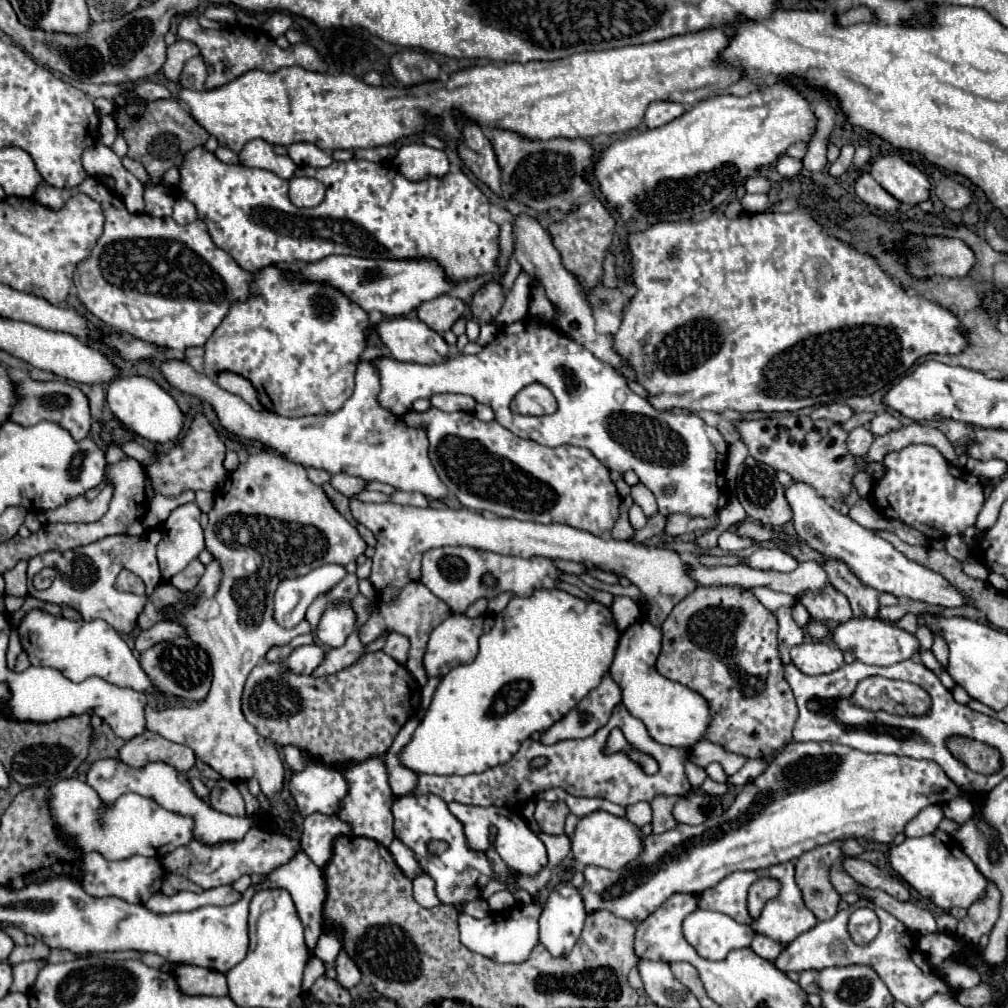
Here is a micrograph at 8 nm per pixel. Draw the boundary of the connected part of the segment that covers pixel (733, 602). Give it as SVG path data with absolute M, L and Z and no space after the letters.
M700 589L682 599L662 623L664 645L656 661L658 673L678 681L704 695L712 709L712 723L706 739L724 745L732 753L750 759L772 757L792 741L792 729L798 719L798 707L790 685L784 681L784 665L778 655L778 621L746 589Z

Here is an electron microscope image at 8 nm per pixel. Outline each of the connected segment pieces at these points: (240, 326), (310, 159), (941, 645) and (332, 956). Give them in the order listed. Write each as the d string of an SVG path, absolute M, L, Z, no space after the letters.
M272 265L258 273L252 283L252 293L252 299L232 305L230 313L206 341L204 373L214 377L218 371L234 371L250 379L260 395L260 403L282 417L328 415L338 411L354 391L356 361L366 349L366 331L370 327L368 313L358 305L352 305L352 301L348 301L338 289L300 279L286 281L286 271Z
M296 143L296 145L290 145L288 147L288 157L298 163L298 165L310 165L310 167L328 167L332 163L332 157L330 153L318 149L316 145L312 143Z
M934 631L934 645L932 645L930 651L936 655L936 659L938 659L944 667L948 665L948 645L946 645L944 637L940 635L940 631Z
M322 933L314 949L314 955L324 963L334 963L338 953L340 953L340 945L336 945L336 937L328 937L328 933Z

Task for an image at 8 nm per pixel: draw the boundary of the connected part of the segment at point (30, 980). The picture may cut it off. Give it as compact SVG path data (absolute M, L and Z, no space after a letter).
M38 959L38 961L28 961L28 963L20 963L20 965L12 965L14 971L14 983L12 983L12 993L28 993L36 981L38 971L46 965L46 959Z

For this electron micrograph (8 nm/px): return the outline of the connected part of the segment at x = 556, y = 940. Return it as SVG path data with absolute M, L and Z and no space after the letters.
M556 885L540 915L540 943L552 957L566 957L576 945L586 919L584 903L576 887Z

